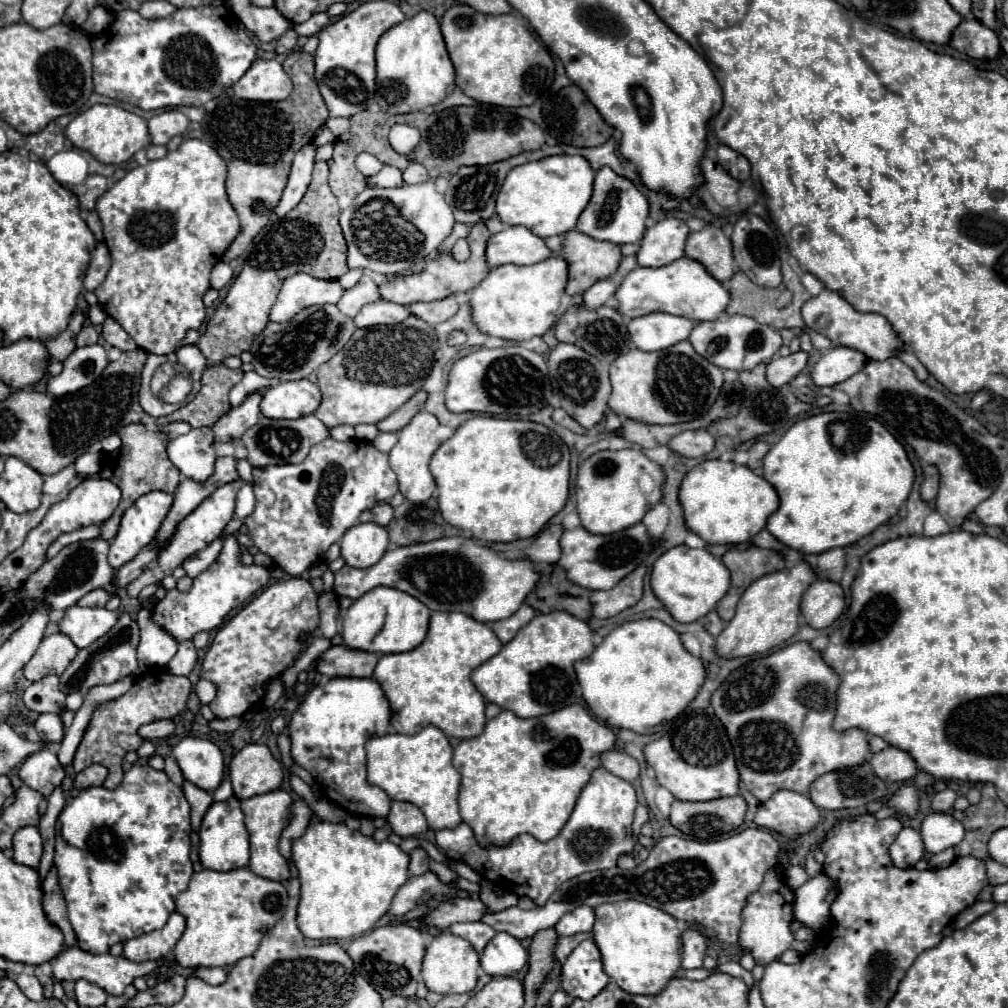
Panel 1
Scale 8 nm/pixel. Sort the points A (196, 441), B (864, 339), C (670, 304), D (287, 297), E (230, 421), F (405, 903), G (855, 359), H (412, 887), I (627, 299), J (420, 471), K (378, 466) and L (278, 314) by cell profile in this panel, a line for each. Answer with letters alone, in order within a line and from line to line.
A
B
C I
D L
E
F H
G
J
K

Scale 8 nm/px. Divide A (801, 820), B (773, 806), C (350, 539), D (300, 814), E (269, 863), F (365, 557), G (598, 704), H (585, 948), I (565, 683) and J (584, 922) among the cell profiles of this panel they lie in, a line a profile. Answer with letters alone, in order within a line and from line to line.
A B
C F
D
E
G
H
I
J

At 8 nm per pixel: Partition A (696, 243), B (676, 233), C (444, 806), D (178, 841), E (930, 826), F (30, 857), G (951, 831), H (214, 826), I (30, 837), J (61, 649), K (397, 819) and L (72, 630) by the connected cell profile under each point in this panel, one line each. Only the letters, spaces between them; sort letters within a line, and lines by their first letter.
A
B
C
D
E G
F I
H
J
K
L

